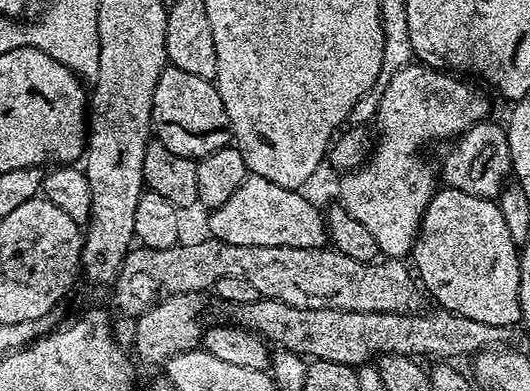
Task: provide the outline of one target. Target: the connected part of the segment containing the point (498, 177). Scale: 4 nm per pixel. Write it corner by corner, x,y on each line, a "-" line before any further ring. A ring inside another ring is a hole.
491,119
482,120
480,123
470,126
458,137
455,142
447,145
448,153
444,156
440,168
438,164
438,176
447,187
454,190
462,190
462,194
474,194
474,198
486,198
496,200
505,184
509,183
512,176
512,159
510,158
510,146
508,145
508,129
503,123
492,124

